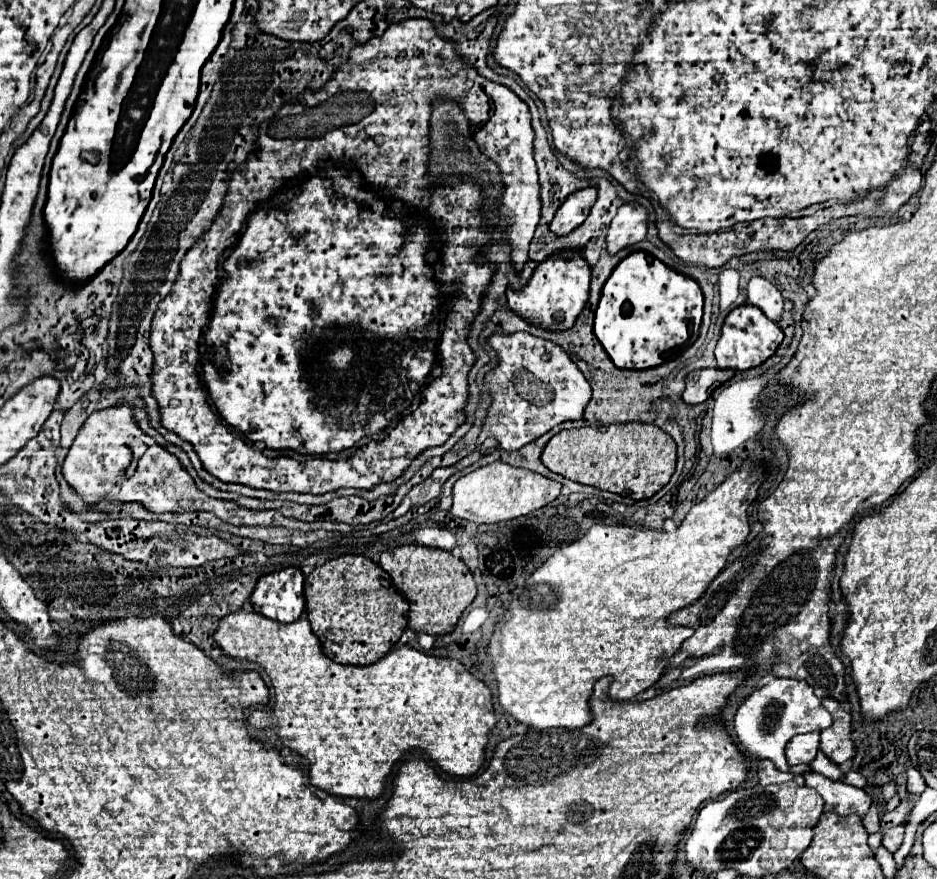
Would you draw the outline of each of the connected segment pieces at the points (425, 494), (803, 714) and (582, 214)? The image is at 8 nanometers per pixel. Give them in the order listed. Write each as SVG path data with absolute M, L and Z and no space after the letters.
M461 463L451 465L451 467L437 467L431 477L427 477L427 479L421 481L421 483L417 483L417 485L403 497L401 505L391 513L391 519L405 515L405 513L407 513L411 507L415 507L415 505L425 505L425 503L429 503L431 499L435 499L435 497L441 493L443 483L445 483L453 473L461 471L461 467L463 467Z
M773 679L771 683L763 685L761 689L755 689L745 703L737 709L733 725L735 735L743 749L749 755L755 755L759 759L769 759L775 763L779 771L789 773L803 773L805 767L797 765L791 767L785 761L785 747L787 743L799 735L799 733L811 733L811 731L823 731L831 725L829 711L821 705L819 697L813 693L813 687L807 681L801 679Z
M585 187L575 193L571 193L555 213L555 219L551 221L551 231L555 235L565 235L573 231L583 219L587 219L593 203L597 199L597 189L595 187Z

